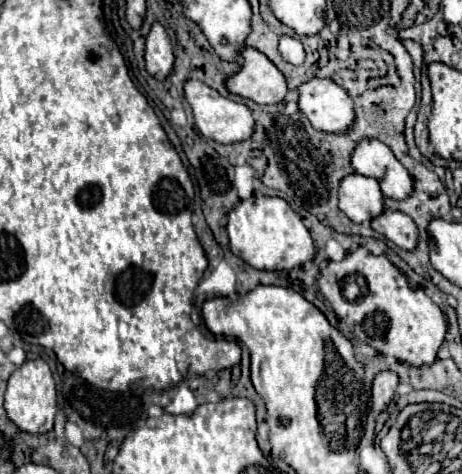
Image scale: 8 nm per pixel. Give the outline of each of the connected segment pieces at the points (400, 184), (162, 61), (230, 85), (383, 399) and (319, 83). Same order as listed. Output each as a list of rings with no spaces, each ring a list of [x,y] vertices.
[[[363,138],[353,154],[351,166],[363,176],[371,176],[379,182],[381,192],[389,198],[403,200],[413,190],[413,180],[403,164],[395,158],[389,146],[377,138]]]
[[[153,22],[145,40],[145,66],[155,80],[165,80],[173,68],[173,48],[159,22]]]
[[[245,46],[239,52],[239,56],[243,58],[243,62],[239,64],[239,70],[225,78],[227,90],[241,96],[241,98],[251,98],[257,104],[277,104],[277,102],[281,102],[287,94],[287,84],[285,84],[283,74],[275,68],[275,64],[265,54],[261,54],[259,50],[251,48],[251,46]]]
[[[383,370],[375,376],[373,380],[373,392],[371,392],[371,402],[373,402],[373,410],[381,412],[387,408],[387,404],[391,402],[395,388],[397,388],[397,374],[391,370]]]
[[[311,78],[299,84],[297,92],[299,92],[299,110],[309,118],[313,128],[323,132],[343,132],[353,122],[353,102],[347,96],[347,92],[341,86],[337,86],[333,80]]]

